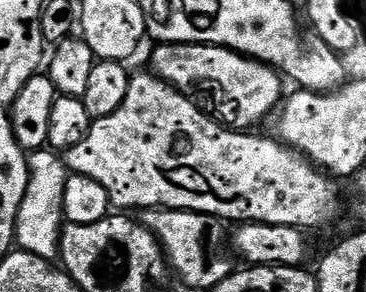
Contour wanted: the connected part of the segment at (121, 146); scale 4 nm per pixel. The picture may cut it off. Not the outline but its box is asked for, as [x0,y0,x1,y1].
[62,70,340,230]

